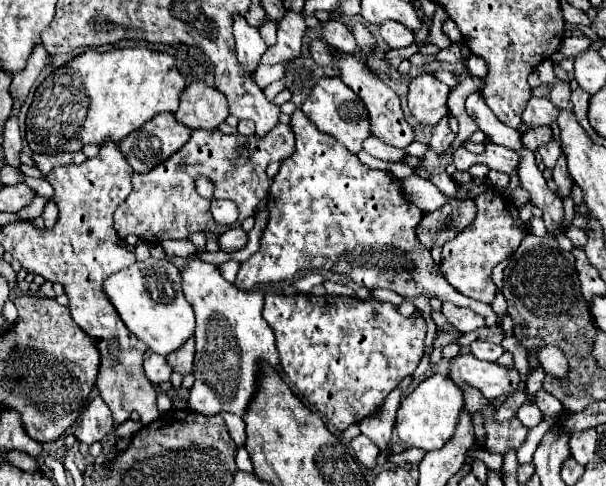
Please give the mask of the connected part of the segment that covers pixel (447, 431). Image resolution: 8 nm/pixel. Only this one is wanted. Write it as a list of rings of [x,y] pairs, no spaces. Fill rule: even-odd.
[[[434,374],[434,376],[426,378],[424,382],[420,382],[420,386],[416,390],[412,390],[410,394],[406,394],[406,398],[402,400],[402,406],[400,406],[398,414],[396,414],[398,436],[408,446],[422,448],[426,452],[438,450],[456,432],[458,418],[460,418],[462,410],[464,410],[462,390],[448,376]]]

